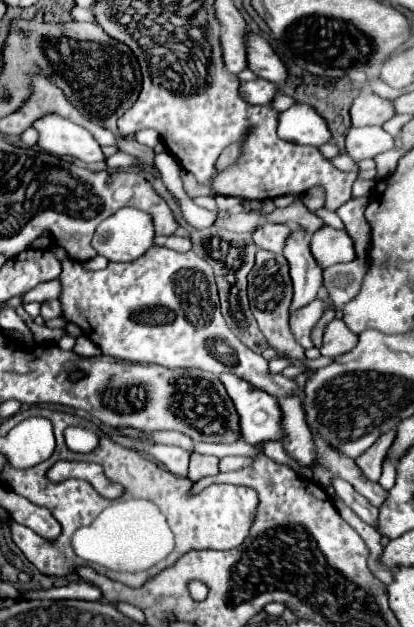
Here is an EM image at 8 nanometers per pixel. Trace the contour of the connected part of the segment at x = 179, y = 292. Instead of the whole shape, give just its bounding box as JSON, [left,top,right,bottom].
[59,246,303,398]

